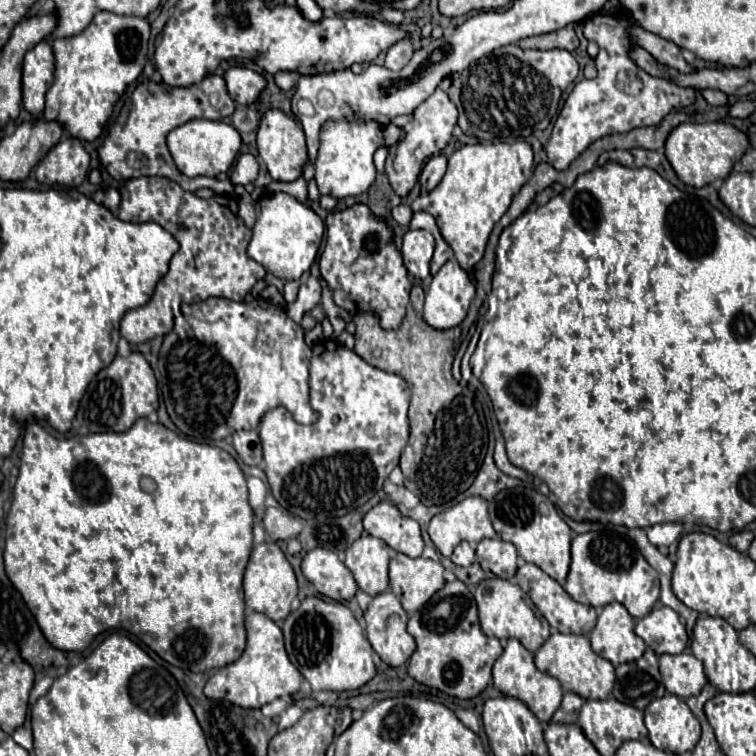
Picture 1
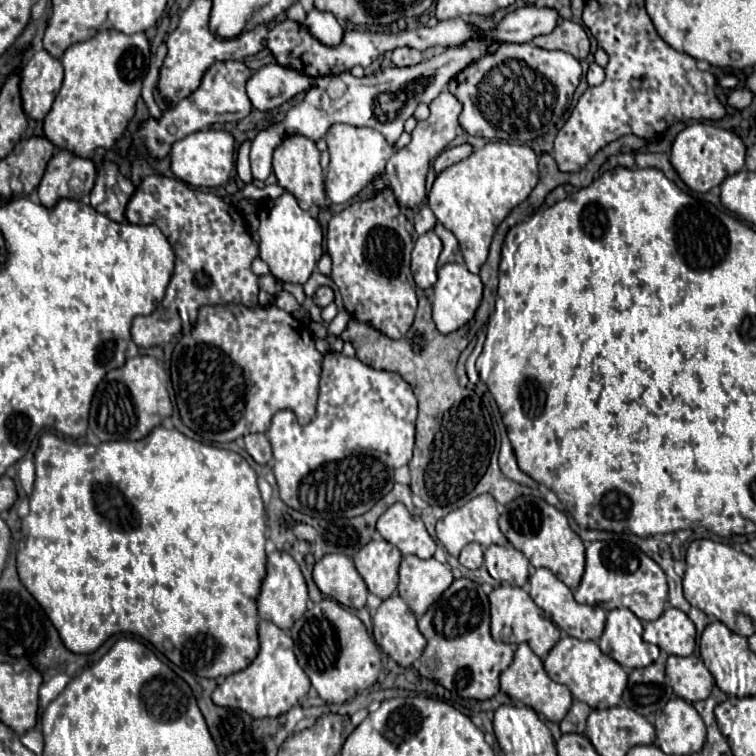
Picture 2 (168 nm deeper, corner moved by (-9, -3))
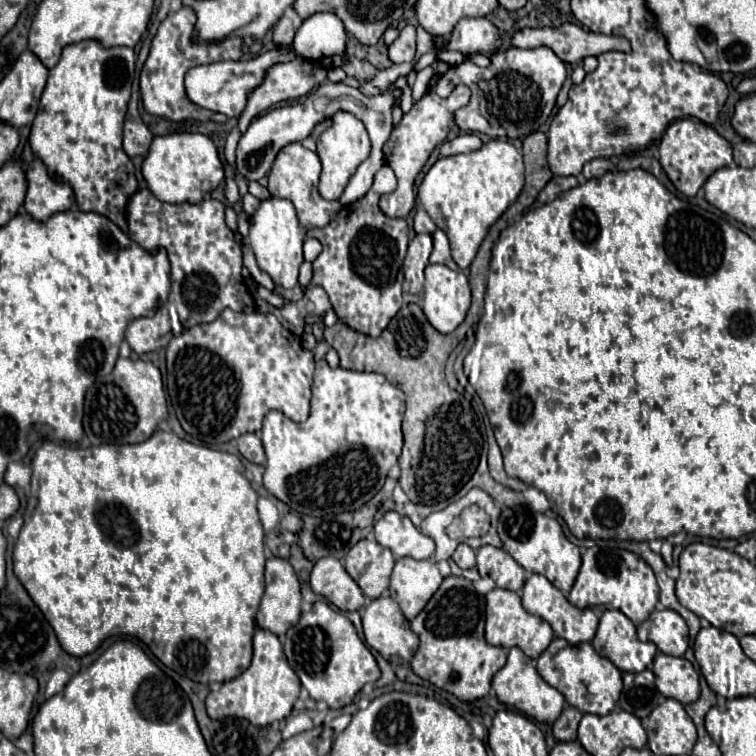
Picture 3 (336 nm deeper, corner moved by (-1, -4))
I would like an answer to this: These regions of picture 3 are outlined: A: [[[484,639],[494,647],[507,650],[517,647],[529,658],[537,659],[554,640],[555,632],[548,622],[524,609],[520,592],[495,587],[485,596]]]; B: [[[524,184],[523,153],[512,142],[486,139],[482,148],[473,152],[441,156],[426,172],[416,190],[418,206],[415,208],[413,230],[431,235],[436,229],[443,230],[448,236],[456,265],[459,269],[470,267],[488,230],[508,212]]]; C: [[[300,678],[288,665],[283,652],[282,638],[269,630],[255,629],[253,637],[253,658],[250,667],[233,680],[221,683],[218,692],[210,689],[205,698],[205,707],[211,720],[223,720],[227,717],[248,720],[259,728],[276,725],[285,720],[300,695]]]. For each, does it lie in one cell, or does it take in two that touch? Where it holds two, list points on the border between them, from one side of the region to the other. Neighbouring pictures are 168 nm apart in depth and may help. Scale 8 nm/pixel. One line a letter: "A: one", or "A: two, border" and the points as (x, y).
A: one
B: two, border (418, 206), (426, 212), (437, 228)
C: one

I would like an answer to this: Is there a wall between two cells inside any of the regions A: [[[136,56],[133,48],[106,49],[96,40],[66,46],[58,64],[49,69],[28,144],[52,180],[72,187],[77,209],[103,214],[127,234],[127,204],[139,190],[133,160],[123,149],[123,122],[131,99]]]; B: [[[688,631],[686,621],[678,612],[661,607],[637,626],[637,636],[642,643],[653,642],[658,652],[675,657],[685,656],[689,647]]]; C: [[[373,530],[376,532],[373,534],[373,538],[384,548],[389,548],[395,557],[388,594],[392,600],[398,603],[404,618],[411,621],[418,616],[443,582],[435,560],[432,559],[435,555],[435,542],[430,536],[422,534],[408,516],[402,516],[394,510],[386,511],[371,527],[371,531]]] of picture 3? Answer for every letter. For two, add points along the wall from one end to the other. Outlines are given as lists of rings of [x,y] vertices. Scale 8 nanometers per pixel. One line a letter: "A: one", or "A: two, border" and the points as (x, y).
A: one
B: one
C: two, border (395, 559), (402, 556), (415, 559), (431, 559)

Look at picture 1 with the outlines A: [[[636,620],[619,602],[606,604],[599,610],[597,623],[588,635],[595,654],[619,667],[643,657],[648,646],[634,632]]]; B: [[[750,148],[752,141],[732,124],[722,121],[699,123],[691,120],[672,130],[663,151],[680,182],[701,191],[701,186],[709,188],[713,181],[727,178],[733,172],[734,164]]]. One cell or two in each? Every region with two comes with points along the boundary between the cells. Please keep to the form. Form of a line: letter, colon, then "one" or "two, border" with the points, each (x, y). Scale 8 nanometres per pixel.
A: one
B: one

